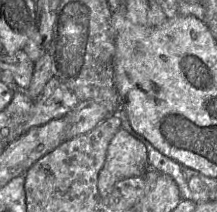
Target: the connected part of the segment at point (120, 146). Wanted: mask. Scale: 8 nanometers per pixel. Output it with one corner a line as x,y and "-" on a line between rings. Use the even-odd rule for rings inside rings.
120,128
109,143
105,163
99,173
100,194
108,195
117,181
143,176
149,168
145,144

